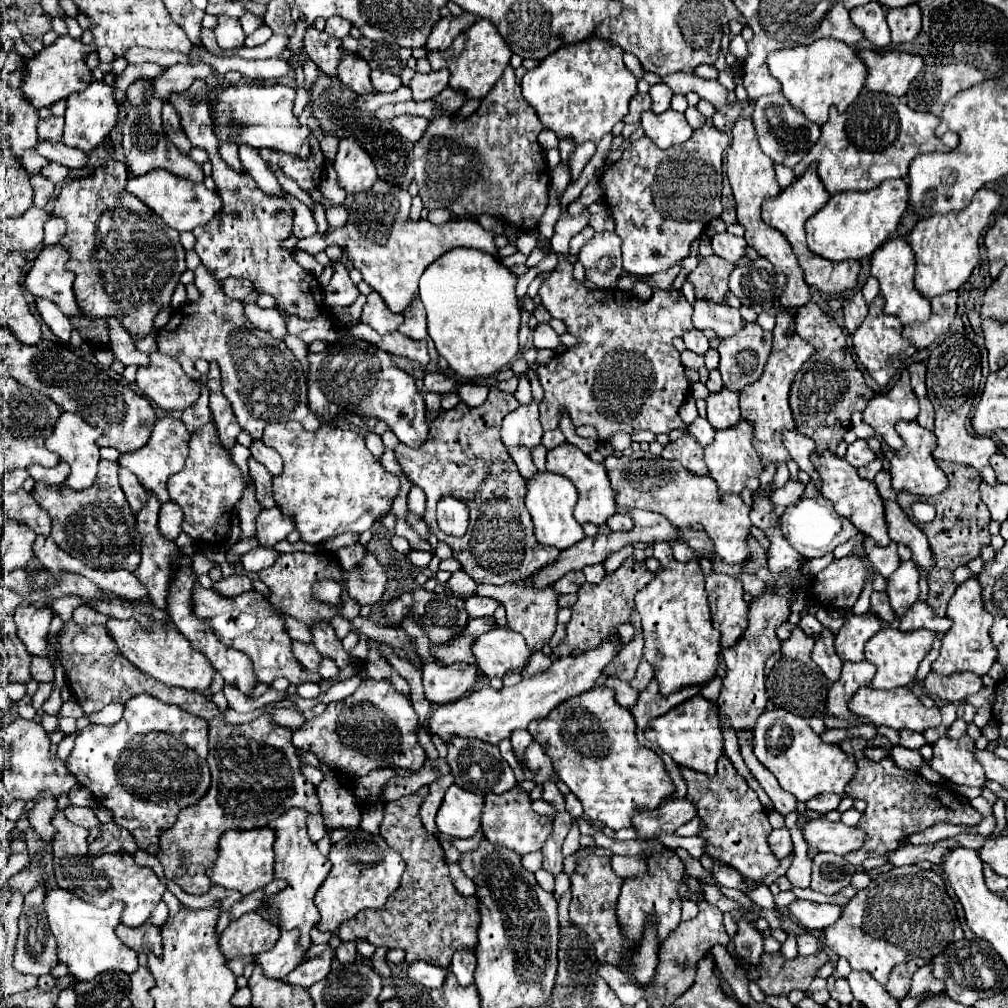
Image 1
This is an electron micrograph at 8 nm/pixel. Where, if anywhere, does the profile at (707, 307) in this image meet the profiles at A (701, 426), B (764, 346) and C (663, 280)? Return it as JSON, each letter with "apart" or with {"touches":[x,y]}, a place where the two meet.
{"A":"apart","B":{"touches":[736,334]},"C":"apart"}

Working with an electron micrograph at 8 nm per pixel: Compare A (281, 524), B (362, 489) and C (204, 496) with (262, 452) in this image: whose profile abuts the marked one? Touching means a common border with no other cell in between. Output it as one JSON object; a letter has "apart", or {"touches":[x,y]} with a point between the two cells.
{"A":"apart","B":{"touches":[279,456]},"C":"apart"}

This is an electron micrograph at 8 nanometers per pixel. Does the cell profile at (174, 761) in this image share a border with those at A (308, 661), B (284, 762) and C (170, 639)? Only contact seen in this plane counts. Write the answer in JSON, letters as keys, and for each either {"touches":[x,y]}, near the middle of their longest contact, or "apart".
{"A":"apart","B":{"touches":[202,796]},"C":"apart"}

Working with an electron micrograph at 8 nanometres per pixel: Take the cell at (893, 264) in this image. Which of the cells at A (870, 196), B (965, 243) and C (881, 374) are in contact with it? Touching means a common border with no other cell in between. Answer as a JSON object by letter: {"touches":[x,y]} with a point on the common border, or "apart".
{"A":{"touches":[879,247]},"B":{"touches":[914,271]},"C":{"touches":[889,314]}}

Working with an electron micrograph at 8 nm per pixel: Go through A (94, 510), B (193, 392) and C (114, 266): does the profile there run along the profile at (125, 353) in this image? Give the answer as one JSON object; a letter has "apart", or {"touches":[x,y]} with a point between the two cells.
{"A":"apart","B":{"touches":[147,365]},"C":{"touches":[121,326]}}

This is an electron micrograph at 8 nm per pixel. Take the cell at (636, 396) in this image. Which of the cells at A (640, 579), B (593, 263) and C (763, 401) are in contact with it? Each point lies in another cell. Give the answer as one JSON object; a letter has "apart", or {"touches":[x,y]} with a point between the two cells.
{"A":"apart","B":{"touches":[606,289]},"C":"apart"}

